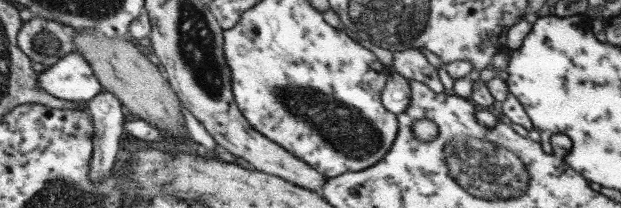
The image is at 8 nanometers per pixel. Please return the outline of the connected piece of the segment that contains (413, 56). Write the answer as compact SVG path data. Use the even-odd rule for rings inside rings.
M406 49L402 51L393 52L394 69L400 75L408 80L418 80L423 82L438 93L444 92L444 86L438 78L437 69L430 64L424 54L419 49Z

